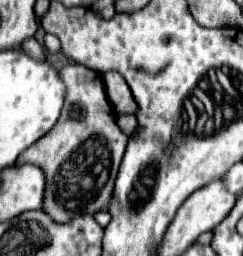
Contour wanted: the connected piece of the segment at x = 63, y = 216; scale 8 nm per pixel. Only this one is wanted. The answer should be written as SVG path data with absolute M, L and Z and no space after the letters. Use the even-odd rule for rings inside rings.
M69 64L61 68L61 76L67 84L67 104L63 106L59 124L55 124L43 140L27 148L27 152L19 156L19 164L33 162L45 170L47 192L43 210L53 220L67 222L79 214L105 210L129 138L117 126L117 116L105 96L99 72L81 64Z

